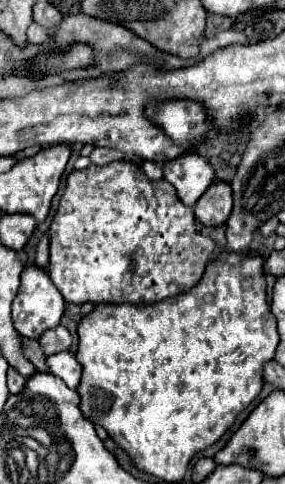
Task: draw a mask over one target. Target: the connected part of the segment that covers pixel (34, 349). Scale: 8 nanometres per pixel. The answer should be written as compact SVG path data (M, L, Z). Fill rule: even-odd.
M22 337L20 343L22 343L22 353L24 353L24 357L26 357L28 361L32 361L38 371L46 371L44 353L42 353L42 349L40 349L40 343L38 343L36 339L28 339L28 337Z

